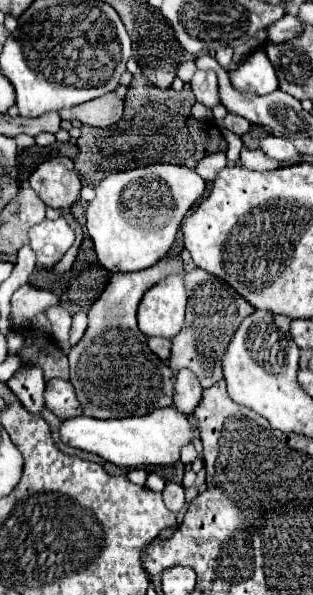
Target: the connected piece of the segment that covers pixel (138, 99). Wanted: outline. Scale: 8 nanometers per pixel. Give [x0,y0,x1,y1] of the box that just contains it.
[74,72,226,188]

